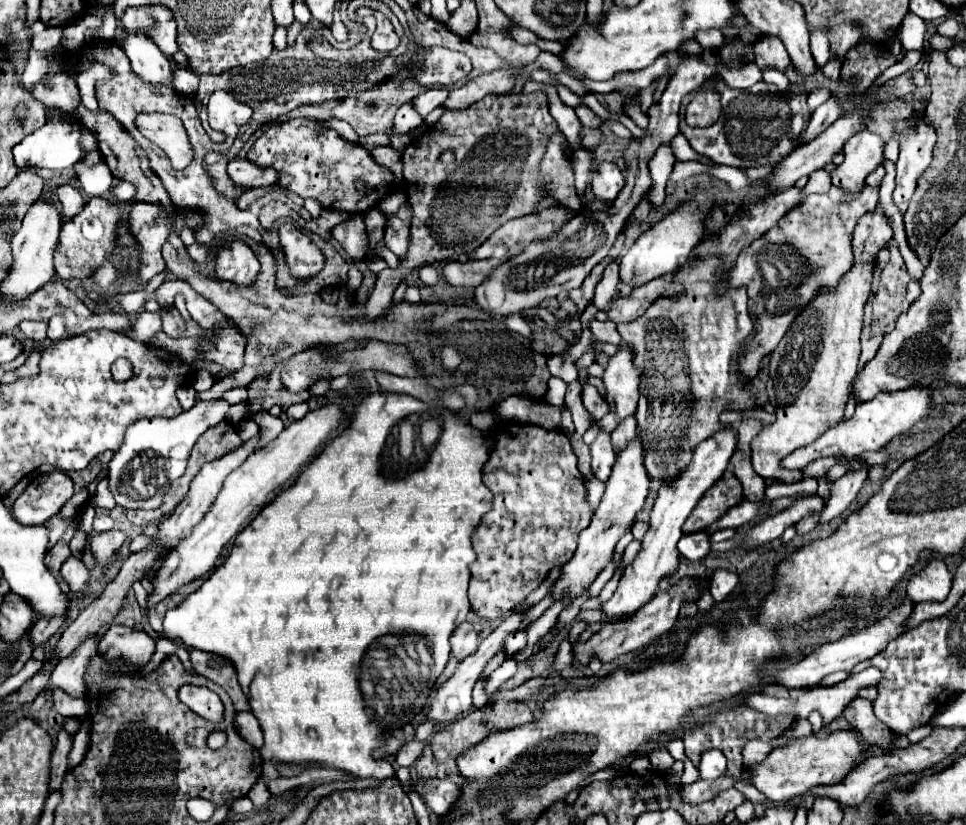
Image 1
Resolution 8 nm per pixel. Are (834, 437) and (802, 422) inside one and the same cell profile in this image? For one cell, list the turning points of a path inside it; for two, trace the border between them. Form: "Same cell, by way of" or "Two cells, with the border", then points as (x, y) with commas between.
Two cells, with the border (803, 469), (788, 469), (781, 462), (790, 453), (812, 444), (830, 427), (838, 426), (838, 423), (844, 420)

